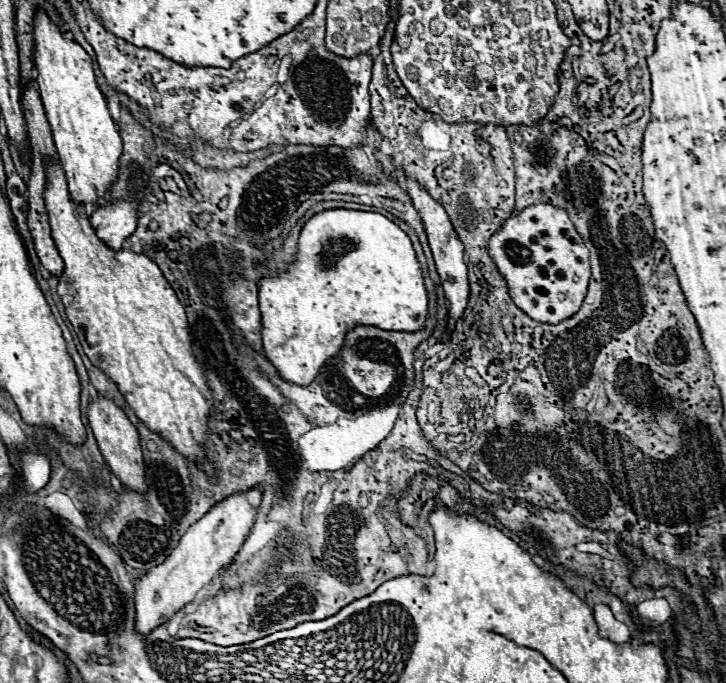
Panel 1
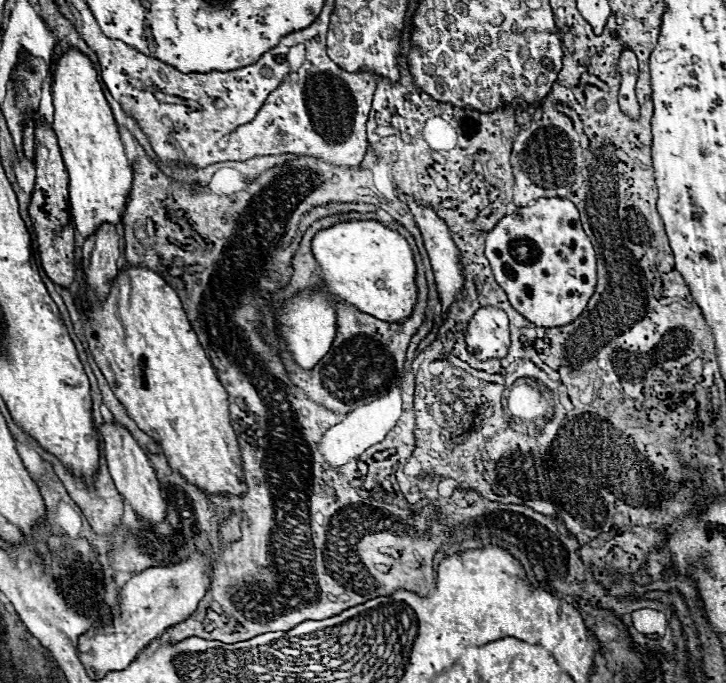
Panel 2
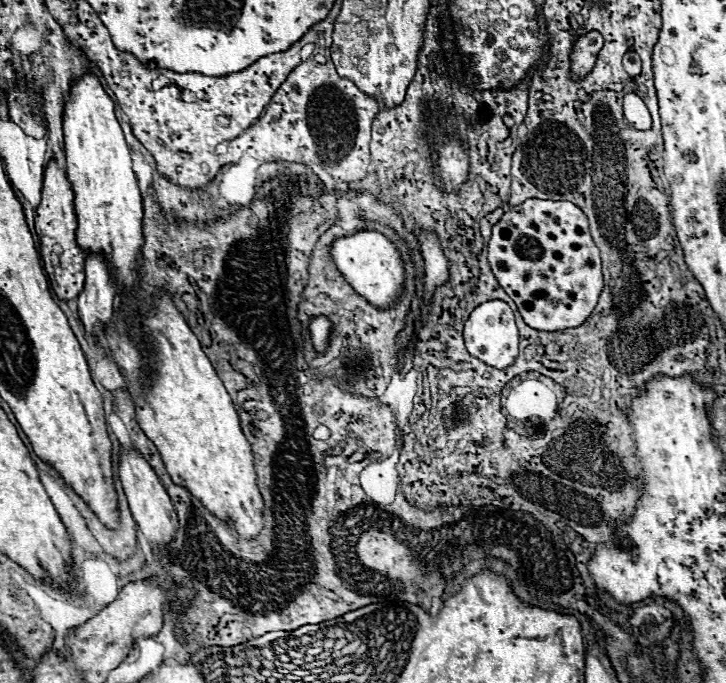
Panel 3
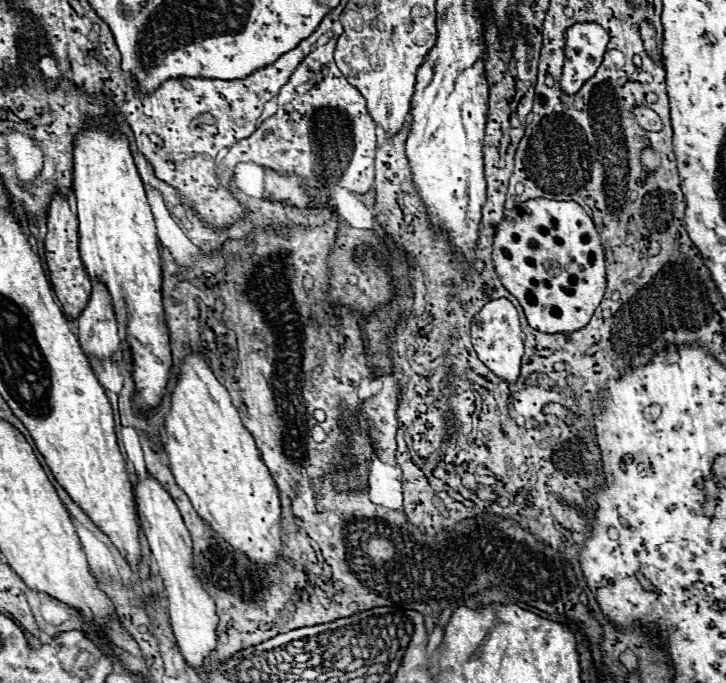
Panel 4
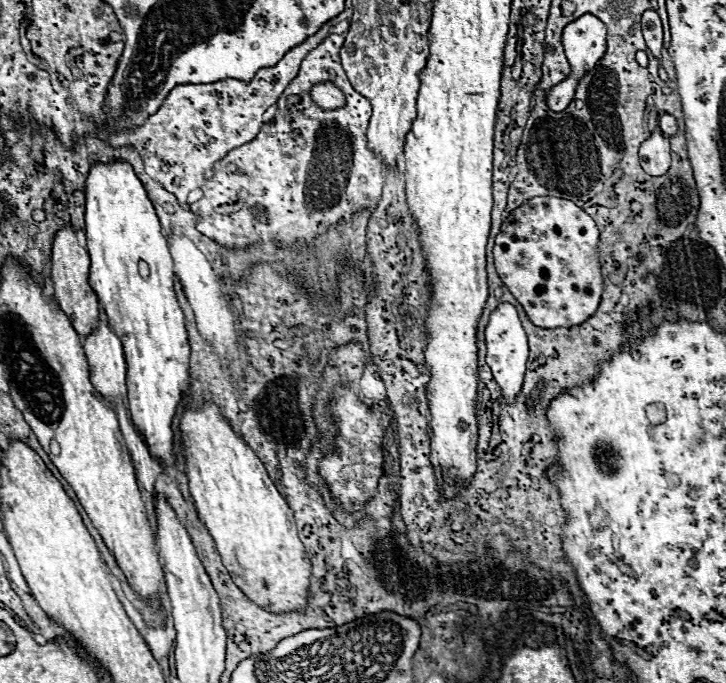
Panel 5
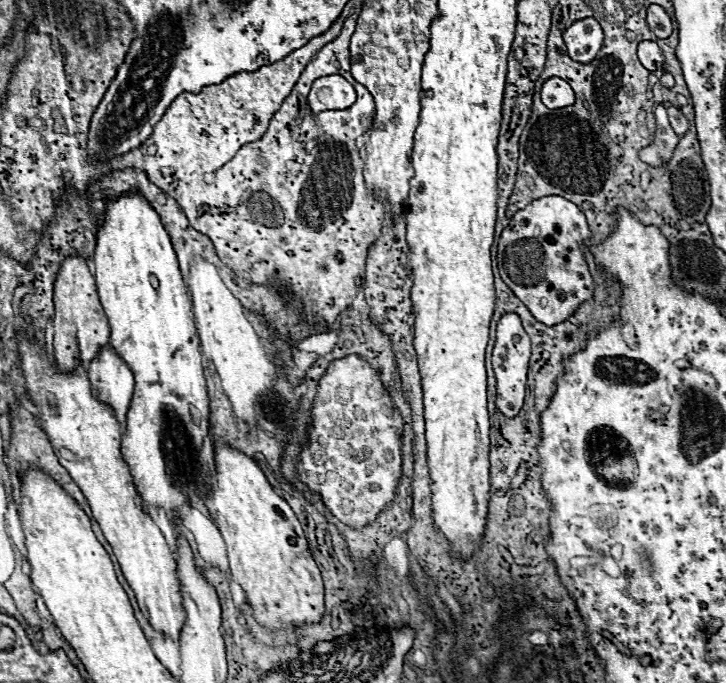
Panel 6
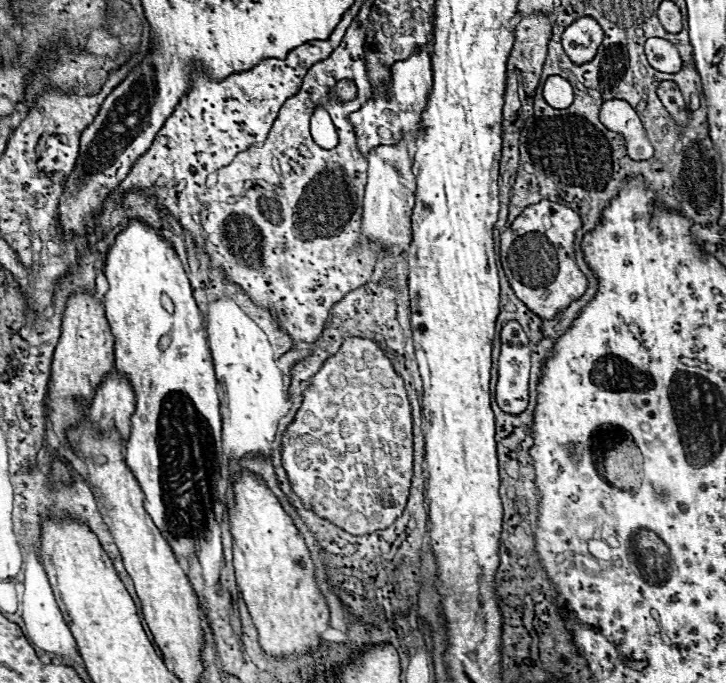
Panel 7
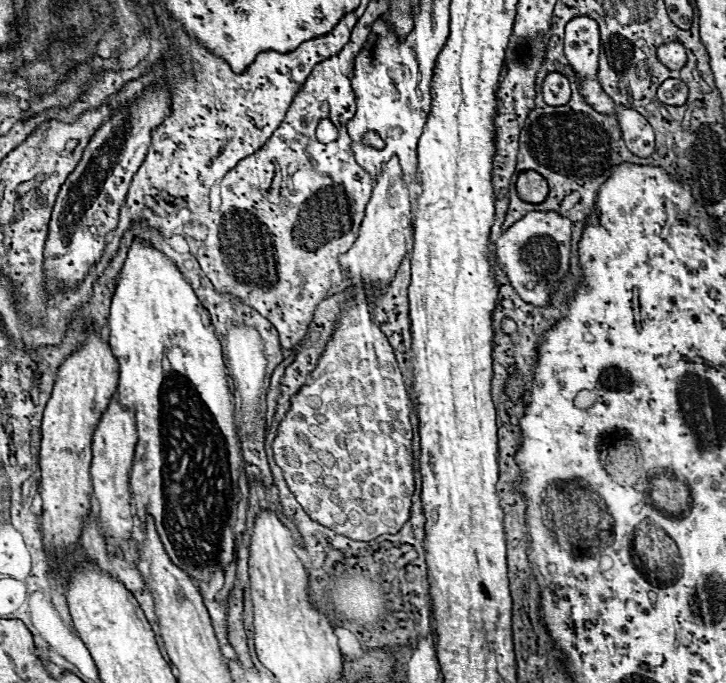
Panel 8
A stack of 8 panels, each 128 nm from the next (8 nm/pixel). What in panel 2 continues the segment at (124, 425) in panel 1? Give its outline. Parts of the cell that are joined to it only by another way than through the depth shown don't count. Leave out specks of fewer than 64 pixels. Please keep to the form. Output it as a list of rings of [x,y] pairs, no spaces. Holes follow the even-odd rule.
[[[104,422],[102,426],[98,426],[98,432],[102,434],[104,438],[104,452],[106,452],[106,460],[108,460],[108,468],[110,468],[110,474],[116,482],[116,488],[118,492],[130,502],[132,510],[142,518],[142,520],[148,520],[152,524],[160,524],[166,520],[166,514],[168,514],[168,504],[166,500],[162,498],[162,492],[160,492],[160,482],[156,478],[156,472],[154,468],[150,466],[150,460],[148,456],[144,454],[144,450],[138,446],[138,442],[130,436],[130,432],[126,432],[126,428],[122,428],[120,424],[110,424],[110,422]]]

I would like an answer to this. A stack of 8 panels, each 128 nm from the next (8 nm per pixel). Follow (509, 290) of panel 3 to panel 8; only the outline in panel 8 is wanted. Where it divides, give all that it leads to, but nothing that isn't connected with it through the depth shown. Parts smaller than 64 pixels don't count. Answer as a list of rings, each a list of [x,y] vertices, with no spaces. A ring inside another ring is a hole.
[[[530,212],[496,240],[496,260],[522,300],[544,306],[554,284],[570,270],[570,220],[556,212]]]

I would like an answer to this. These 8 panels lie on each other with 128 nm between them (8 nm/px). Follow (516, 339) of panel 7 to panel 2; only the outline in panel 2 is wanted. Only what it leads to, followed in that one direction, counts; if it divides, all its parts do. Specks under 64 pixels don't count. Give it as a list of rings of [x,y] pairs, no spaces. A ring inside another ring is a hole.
[[[482,306],[474,312],[466,328],[468,352],[478,360],[506,358],[510,348],[510,322],[504,310]]]

